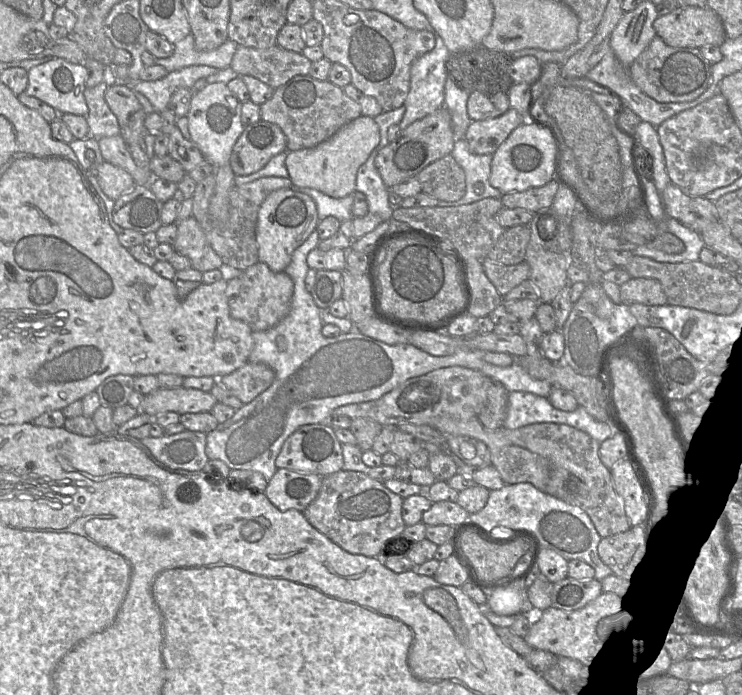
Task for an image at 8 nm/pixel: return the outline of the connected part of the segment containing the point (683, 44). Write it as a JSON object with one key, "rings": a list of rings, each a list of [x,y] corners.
{"rings":[[[678,7],[653,23],[656,36],[674,48],[720,47],[726,38],[719,15],[709,7]]]}

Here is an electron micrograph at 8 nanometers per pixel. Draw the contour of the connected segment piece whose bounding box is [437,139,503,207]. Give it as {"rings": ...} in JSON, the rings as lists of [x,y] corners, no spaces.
{"rings":[[[465,139],[455,141],[450,155],[452,155],[465,173],[466,193],[463,198],[457,201],[448,202],[438,200],[437,206],[467,205],[485,198],[500,200],[503,194],[498,189],[492,187],[489,182],[492,155],[472,153]]]}

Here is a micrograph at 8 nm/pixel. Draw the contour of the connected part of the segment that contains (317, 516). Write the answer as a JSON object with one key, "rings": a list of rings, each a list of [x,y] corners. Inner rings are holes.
{"rings":[[[340,470],[322,477],[321,488],[316,498],[303,514],[307,521],[343,550],[358,555],[375,557],[386,552],[390,543],[402,538],[406,525],[402,519],[403,498],[386,488],[382,481],[370,478],[364,473]]]}

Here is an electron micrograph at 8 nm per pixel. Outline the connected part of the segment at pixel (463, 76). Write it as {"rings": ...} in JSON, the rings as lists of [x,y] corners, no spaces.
{"rings":[[[479,45],[451,54],[446,70],[457,87],[468,95],[475,91],[485,95],[498,92],[507,95],[513,85],[509,75],[512,61],[510,55]]]}

